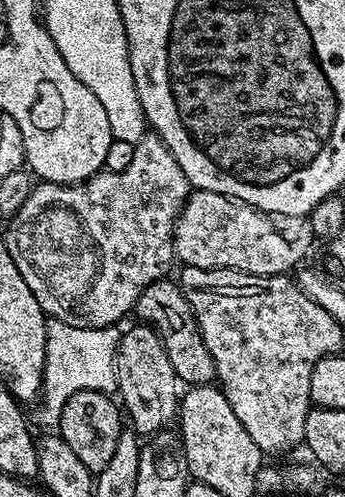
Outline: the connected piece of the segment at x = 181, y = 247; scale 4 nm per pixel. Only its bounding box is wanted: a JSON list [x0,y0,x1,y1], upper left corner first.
[172,190,314,276]

